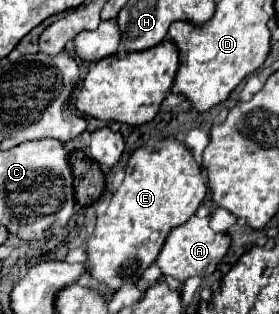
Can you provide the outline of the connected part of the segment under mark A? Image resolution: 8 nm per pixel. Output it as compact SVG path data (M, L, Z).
M191 216L185 224L181 224L179 228L175 228L169 234L169 238L167 238L167 242L165 242L165 246L163 246L163 250L161 250L159 258L157 258L157 266L163 272L163 276L173 276L173 278L177 278L181 282L191 278L191 276L203 278L203 276L209 276L209 274L213 274L217 270L217 266L221 264L223 256L229 250L229 244L231 244L231 238L227 234L213 232L209 228L207 218Z

